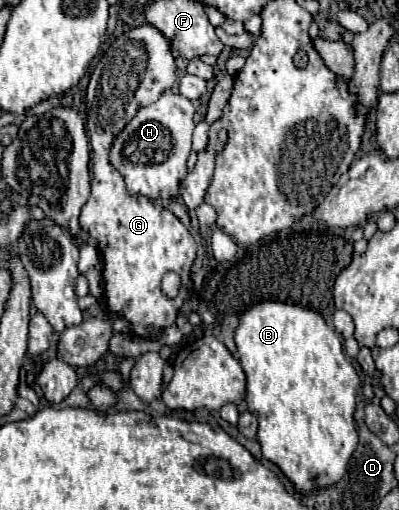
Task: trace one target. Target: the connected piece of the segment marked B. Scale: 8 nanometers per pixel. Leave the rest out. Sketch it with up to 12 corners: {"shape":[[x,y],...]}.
{"shape":[[261,301],[235,343],[263,457],[345,475],[359,375],[317,311]]}

